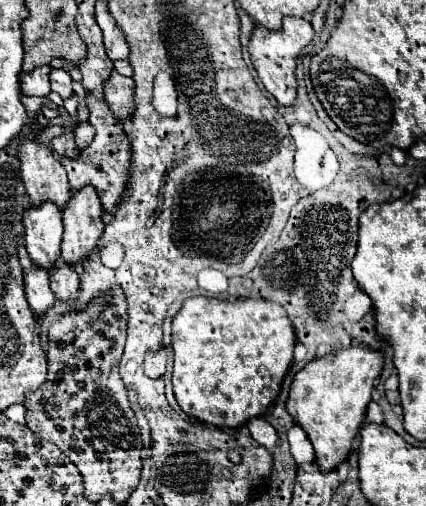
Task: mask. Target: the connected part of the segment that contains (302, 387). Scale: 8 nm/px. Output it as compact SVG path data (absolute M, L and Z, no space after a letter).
M350 346L308 362L296 374L286 408L296 424L308 434L316 452L316 464L324 472L332 472L352 452L352 440L360 432L382 368L384 358L380 352L366 346Z

